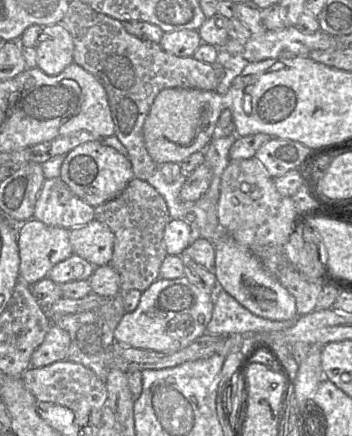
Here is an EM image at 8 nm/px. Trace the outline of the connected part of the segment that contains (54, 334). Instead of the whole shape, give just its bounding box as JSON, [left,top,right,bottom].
[31,324,70,368]

